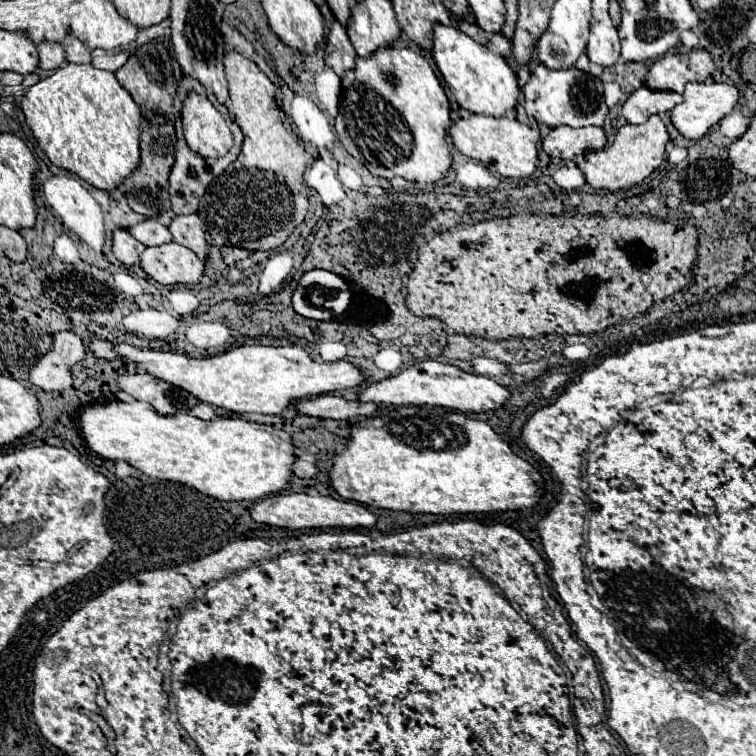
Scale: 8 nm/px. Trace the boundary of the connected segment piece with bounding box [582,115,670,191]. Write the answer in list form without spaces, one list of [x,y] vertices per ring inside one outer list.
[[[652,115],[642,125],[624,125],[616,133],[616,141],[600,151],[584,154],[582,163],[590,163],[588,171],[592,171],[592,187],[604,191],[620,191],[628,189],[636,183],[642,183],[664,159],[666,143],[670,140],[668,131],[658,115]]]

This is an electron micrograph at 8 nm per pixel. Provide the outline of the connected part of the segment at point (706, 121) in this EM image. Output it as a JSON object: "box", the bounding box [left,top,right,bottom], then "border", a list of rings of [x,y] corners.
{"box":[670,83,738,139],"border":[[[688,83],[684,101],[670,111],[674,127],[686,139],[700,139],[738,103],[738,89],[728,83]]]}

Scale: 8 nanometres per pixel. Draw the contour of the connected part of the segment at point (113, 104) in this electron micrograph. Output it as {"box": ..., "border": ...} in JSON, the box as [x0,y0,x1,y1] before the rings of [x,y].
{"box":[20,63,140,189],"border":[[[68,63],[28,87],[20,107],[48,159],[96,189],[116,189],[140,165],[140,107],[110,71]]]}

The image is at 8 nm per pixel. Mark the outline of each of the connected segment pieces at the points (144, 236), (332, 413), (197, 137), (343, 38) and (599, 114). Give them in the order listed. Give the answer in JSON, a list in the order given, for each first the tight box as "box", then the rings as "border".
[{"box":[128,219,172,247],"border":[[[146,219],[134,227],[128,229],[140,243],[144,243],[146,247],[148,245],[164,245],[164,243],[170,243],[172,241],[172,235],[168,231],[168,227],[160,225],[158,221],[154,219]]]},{"box":[296,395,378,419],"border":[[[320,395],[310,399],[296,401],[296,411],[302,415],[318,417],[318,419],[352,419],[352,417],[370,417],[378,405],[350,401],[334,395]]]},{"box":[182,91,234,157],"border":[[[190,91],[184,99],[182,123],[188,147],[200,157],[222,157],[232,149],[234,137],[226,119],[196,91]]]},{"box":[326,19,356,75],"border":[[[338,19],[330,25],[328,35],[328,47],[326,47],[326,65],[332,67],[338,75],[342,75],[348,69],[354,69],[356,65],[356,49],[348,37],[346,25],[342,25]]]},{"box":[524,65,608,127],"border":[[[536,65],[532,69],[530,81],[524,85],[524,109],[530,117],[534,117],[538,123],[544,123],[548,127],[586,127],[586,125],[604,125],[604,119],[608,115],[608,107],[604,101],[604,89],[602,81],[594,77],[592,73],[584,73],[576,67],[550,71],[544,65]]]}]

